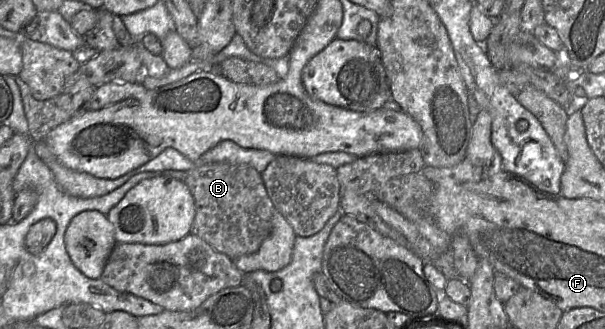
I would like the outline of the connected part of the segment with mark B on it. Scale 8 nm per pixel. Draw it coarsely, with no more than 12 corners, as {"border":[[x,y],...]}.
{"border":[[187,172],[192,234],[232,260],[257,252],[275,210],[262,173]]}

